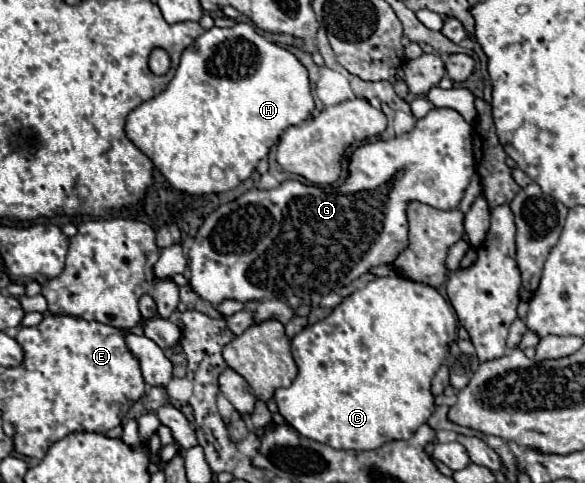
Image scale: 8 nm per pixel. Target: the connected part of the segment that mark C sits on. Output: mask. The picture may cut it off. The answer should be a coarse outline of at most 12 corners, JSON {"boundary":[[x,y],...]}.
{"boundary":[[375,278],[293,342],[279,414],[337,450],[409,440],[457,320]]}

